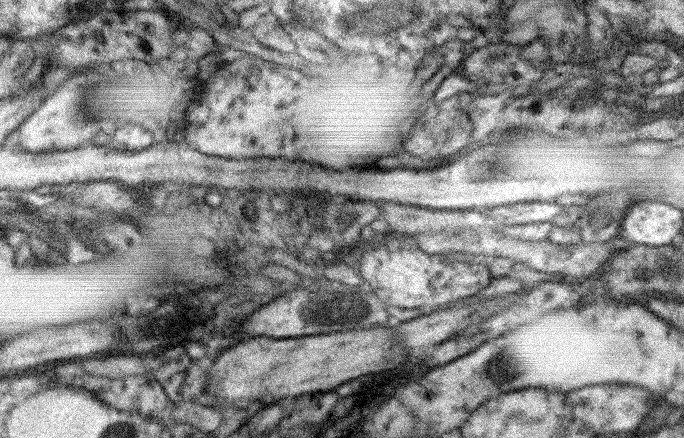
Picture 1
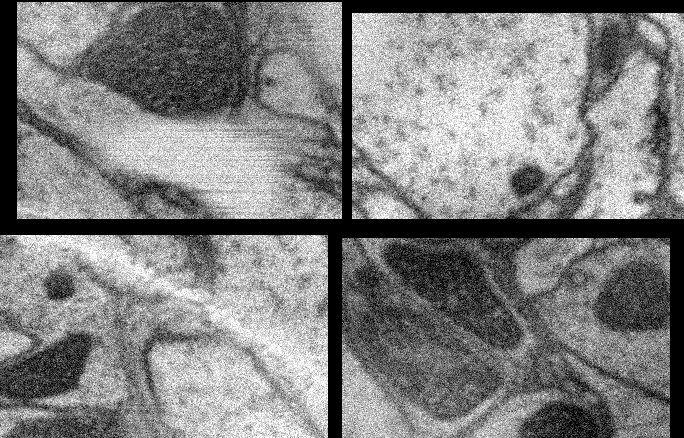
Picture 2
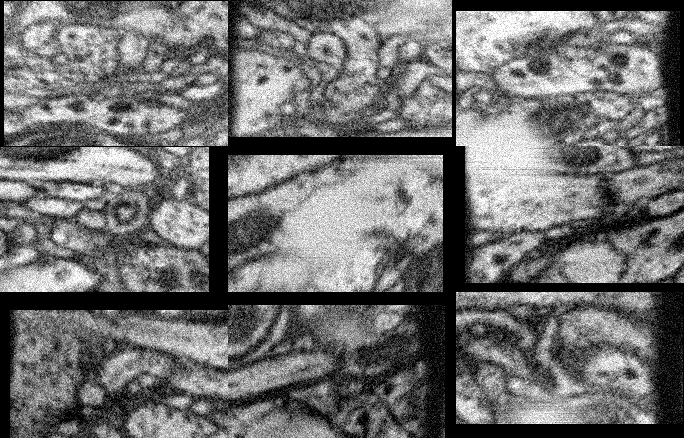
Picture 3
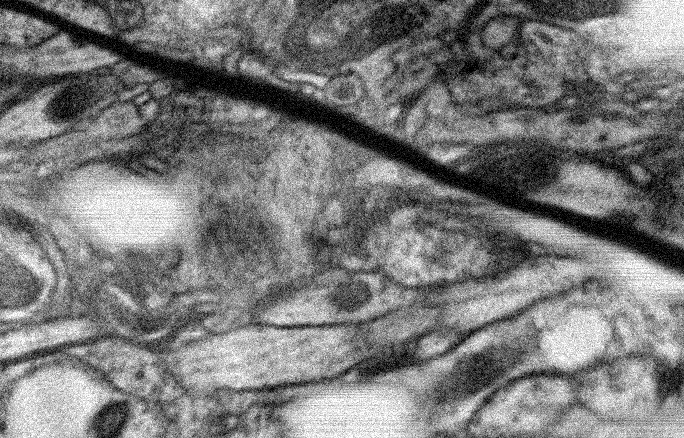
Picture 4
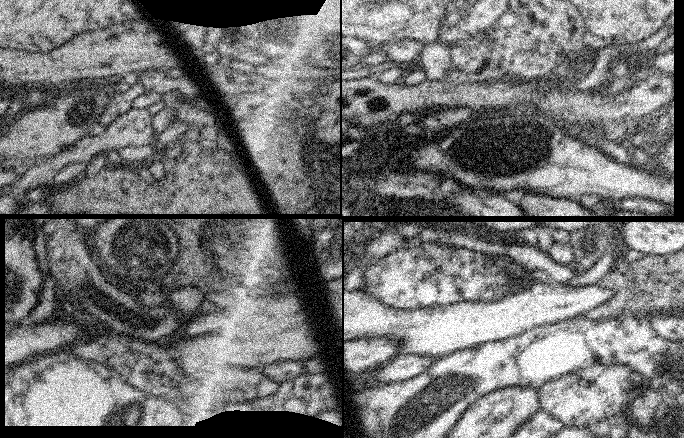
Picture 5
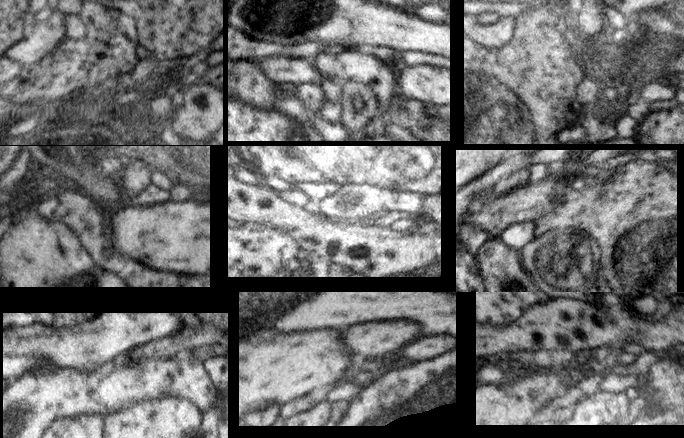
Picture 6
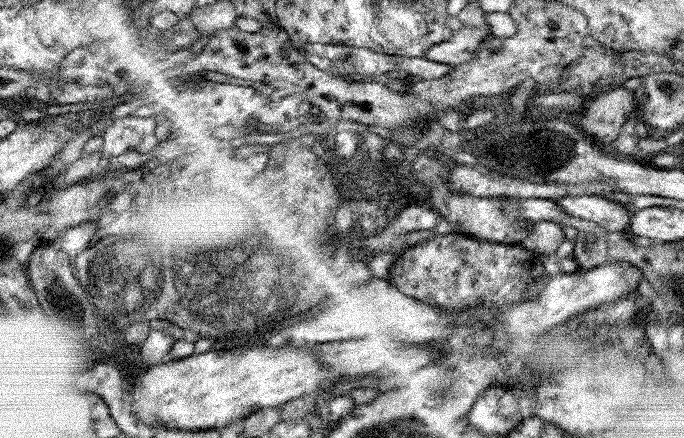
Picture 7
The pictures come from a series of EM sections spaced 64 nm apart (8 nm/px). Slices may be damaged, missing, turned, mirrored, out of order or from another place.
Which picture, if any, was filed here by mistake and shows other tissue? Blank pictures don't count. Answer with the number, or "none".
2

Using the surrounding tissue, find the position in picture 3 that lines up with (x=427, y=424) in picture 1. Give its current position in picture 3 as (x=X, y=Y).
(x=637, y=271)

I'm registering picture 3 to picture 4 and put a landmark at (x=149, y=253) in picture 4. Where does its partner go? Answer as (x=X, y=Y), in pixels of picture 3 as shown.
(x=632, y=391)

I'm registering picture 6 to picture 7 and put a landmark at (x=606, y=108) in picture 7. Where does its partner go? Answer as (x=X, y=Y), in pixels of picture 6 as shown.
(x=145, y=116)

